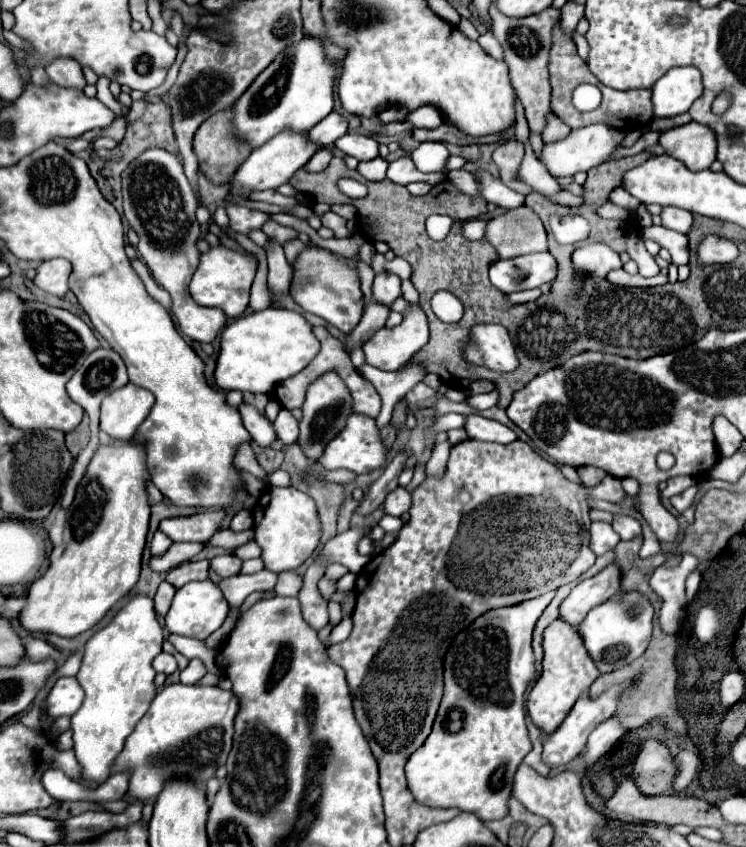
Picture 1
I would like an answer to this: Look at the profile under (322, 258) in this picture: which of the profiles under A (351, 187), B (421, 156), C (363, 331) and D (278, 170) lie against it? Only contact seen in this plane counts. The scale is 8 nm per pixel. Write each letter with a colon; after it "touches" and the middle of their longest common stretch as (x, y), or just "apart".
A: apart
B: apart
C: touches (357, 322)
D: apart

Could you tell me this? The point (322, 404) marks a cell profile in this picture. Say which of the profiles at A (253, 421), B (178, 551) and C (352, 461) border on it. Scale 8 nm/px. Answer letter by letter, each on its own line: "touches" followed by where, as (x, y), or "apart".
A: apart
B: apart
C: touches (335, 436)

